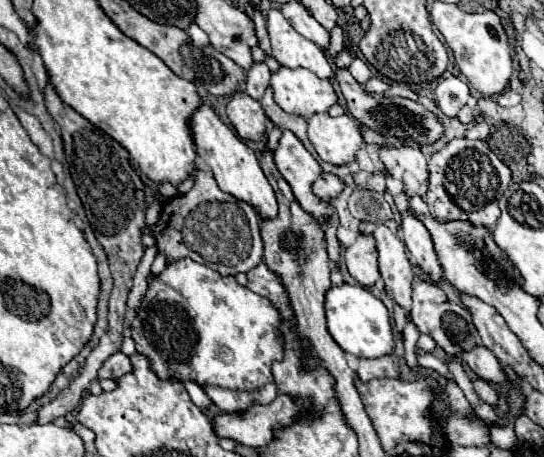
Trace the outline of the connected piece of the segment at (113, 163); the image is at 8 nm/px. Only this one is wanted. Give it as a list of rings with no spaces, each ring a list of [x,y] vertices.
[[[48,81],[46,91],[44,91],[44,103],[46,103],[46,109],[52,115],[52,119],[56,119],[58,125],[62,127],[62,141],[64,141],[64,149],[66,149],[66,159],[70,165],[74,185],[78,189],[78,197],[82,199],[82,205],[84,205],[86,213],[90,215],[88,221],[96,233],[102,233],[102,235],[96,235],[96,239],[100,241],[100,245],[104,247],[104,251],[108,255],[110,271],[112,271],[112,279],[114,279],[114,289],[112,289],[110,305],[108,305],[110,307],[110,313],[108,313],[110,327],[108,327],[106,335],[100,339],[100,345],[86,359],[86,367],[82,369],[80,377],[74,379],[74,383],[70,383],[70,387],[66,391],[62,391],[62,395],[58,395],[48,405],[40,407],[36,423],[52,423],[54,419],[64,417],[66,413],[74,411],[82,401],[84,389],[90,387],[90,383],[96,379],[96,373],[102,367],[102,363],[110,355],[120,351],[122,337],[124,337],[124,321],[126,321],[126,311],[128,311],[126,299],[128,299],[128,293],[132,289],[132,277],[136,273],[136,267],[144,255],[142,229],[146,227],[146,223],[144,223],[144,209],[146,209],[144,183],[138,177],[136,169],[130,165],[128,151],[118,141],[114,141],[110,135],[106,135],[102,129],[92,125],[80,113],[76,113],[70,105],[66,105],[58,97],[58,93],[50,81]]]

